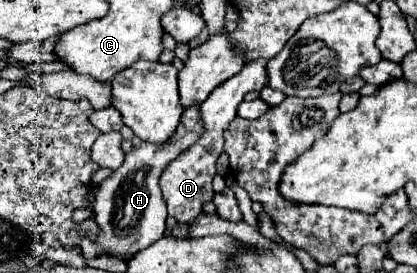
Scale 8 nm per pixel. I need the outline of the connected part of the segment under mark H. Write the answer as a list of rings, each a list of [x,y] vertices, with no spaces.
[[[200,104],[188,106],[184,110],[184,116],[180,118],[180,124],[170,144],[162,148],[150,148],[150,144],[140,144],[138,148],[128,152],[124,164],[98,186],[94,216],[100,226],[100,236],[96,238],[96,242],[106,248],[106,254],[110,256],[134,254],[138,250],[148,248],[150,244],[154,244],[164,236],[166,230],[164,222],[168,214],[164,198],[160,194],[160,184],[158,184],[160,174],[164,172],[164,166],[168,166],[168,162],[172,162],[196,140],[200,140],[202,134],[204,134],[204,122],[200,122]]]

